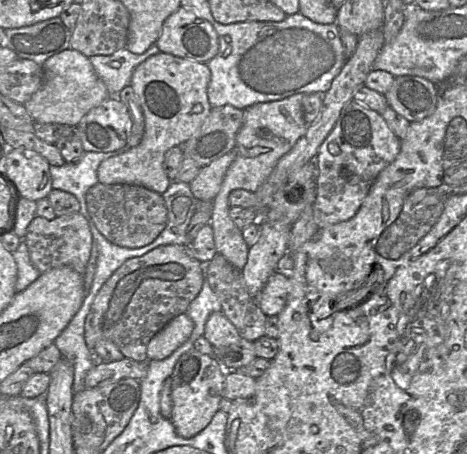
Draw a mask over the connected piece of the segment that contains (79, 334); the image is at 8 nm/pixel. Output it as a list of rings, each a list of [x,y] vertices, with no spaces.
[[[90,288],[79,311],[54,341],[63,358],[73,365],[74,393],[85,389],[85,377],[94,366],[92,352],[86,346],[84,337],[85,320],[93,303],[90,302],[89,291]]]

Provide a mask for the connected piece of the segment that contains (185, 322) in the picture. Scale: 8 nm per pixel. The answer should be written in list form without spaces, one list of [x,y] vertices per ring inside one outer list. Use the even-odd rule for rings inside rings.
[[[186,313],[169,321],[147,345],[148,360],[164,360],[185,343],[194,328],[193,321]]]

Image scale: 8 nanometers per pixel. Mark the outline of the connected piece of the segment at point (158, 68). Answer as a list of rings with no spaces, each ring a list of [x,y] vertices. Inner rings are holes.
[[[158,52],[138,65],[130,85],[143,112],[144,134],[136,147],[101,162],[97,171],[99,183],[139,185],[163,194],[172,182],[164,168],[165,153],[191,138],[212,110],[207,94],[209,81],[207,63],[172,54]]]

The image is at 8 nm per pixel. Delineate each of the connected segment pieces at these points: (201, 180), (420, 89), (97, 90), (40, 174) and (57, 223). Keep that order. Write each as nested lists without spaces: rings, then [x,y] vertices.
[[[234,149],[203,166],[192,180],[190,188],[199,201],[213,201],[221,190],[224,176],[235,159]]]
[[[396,76],[384,94],[388,105],[410,123],[423,120],[436,109],[437,85],[417,76]]]
[[[69,48],[53,55],[42,64],[42,68],[40,89],[24,104],[34,122],[76,127],[88,112],[110,97],[89,58],[77,50]]]
[[[7,149],[1,167],[22,198],[37,202],[48,198],[53,189],[50,164],[33,151]]]
[[[80,212],[53,220],[36,216],[22,240],[27,245],[32,264],[41,274],[54,268],[69,266],[84,275],[91,255],[93,236],[87,220]]]

